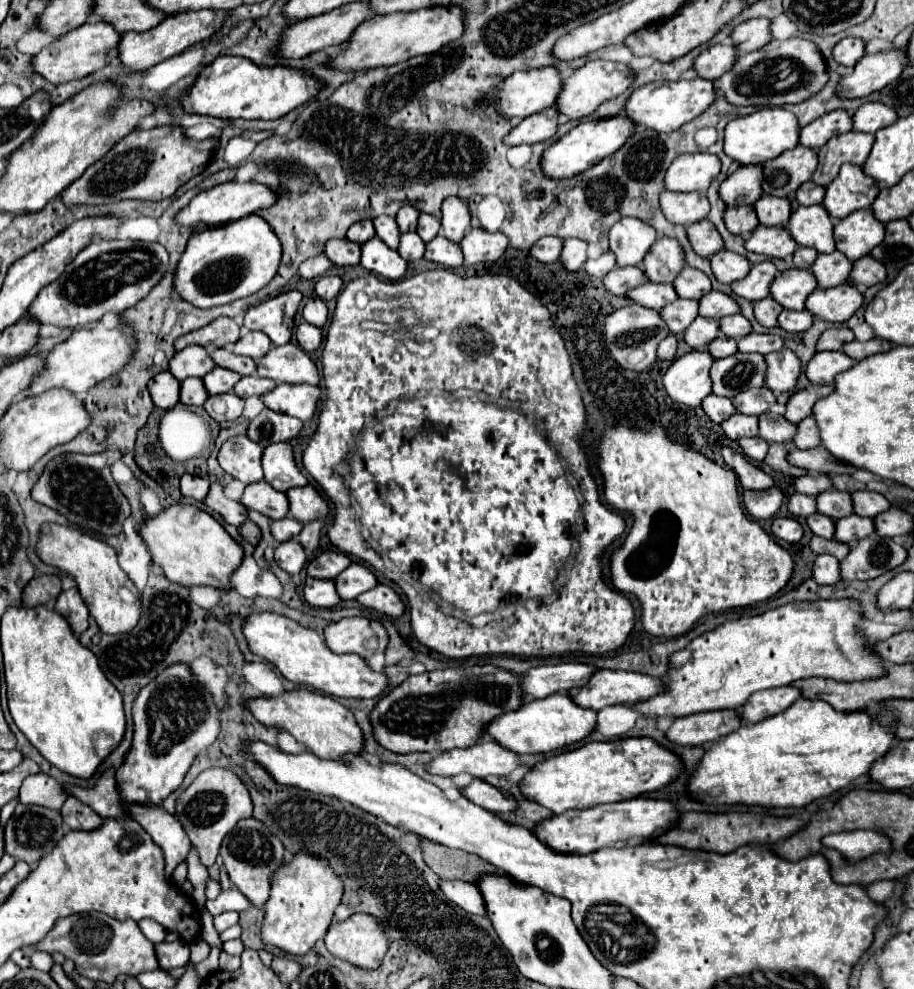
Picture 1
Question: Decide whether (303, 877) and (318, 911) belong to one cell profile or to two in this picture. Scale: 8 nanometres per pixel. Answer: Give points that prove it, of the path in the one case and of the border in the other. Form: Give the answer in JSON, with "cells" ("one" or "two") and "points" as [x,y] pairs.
{"cells":"one","points":[[311,904]]}

